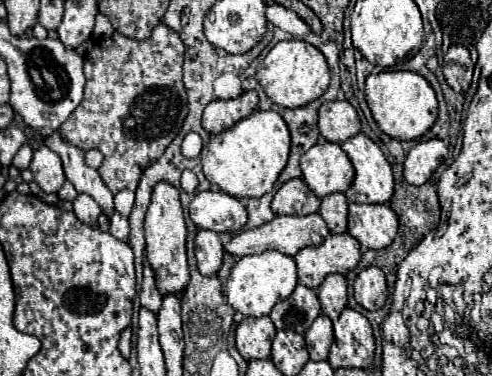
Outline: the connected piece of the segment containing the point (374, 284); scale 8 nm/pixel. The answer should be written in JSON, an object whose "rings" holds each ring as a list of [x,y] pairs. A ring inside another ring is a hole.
{"rings":[[[377,266],[361,270],[353,284],[353,298],[365,310],[379,310],[387,300],[385,274]]]}

